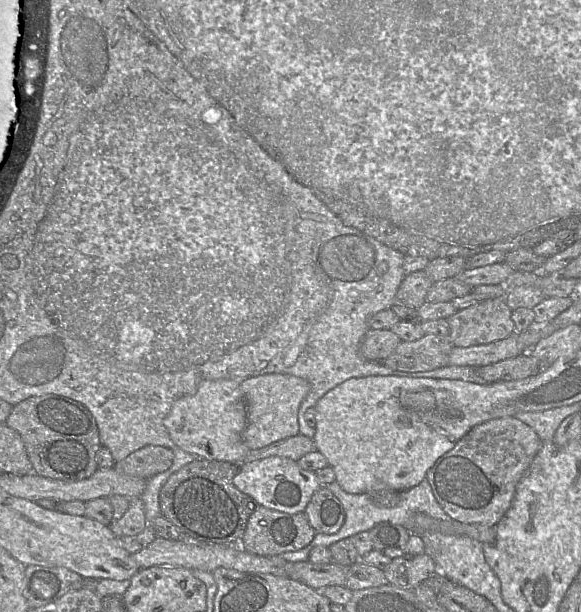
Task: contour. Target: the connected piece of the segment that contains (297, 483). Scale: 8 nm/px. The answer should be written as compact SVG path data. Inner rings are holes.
M277 456L242 463L233 483L260 506L287 514L305 513L311 497L321 487L315 472L300 468L297 461Z

